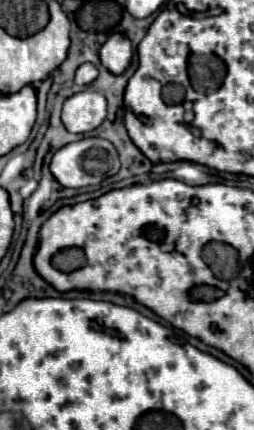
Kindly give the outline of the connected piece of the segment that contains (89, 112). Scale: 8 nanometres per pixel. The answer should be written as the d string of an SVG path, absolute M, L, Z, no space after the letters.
M83 90L73 94L63 104L63 124L73 134L95 130L107 116L105 96L97 90Z

